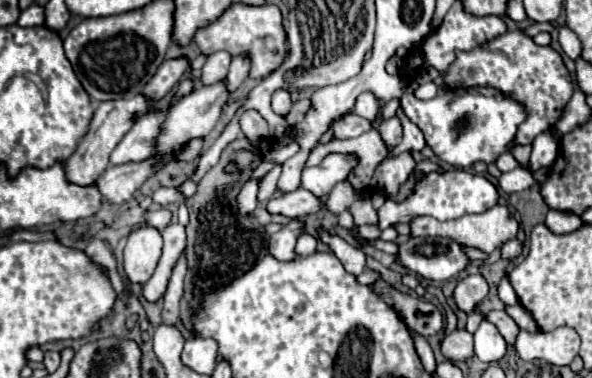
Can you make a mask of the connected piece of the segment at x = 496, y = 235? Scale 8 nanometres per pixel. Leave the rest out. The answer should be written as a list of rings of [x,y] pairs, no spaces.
[[[494,205],[492,209],[488,209],[480,215],[464,215],[462,219],[454,219],[454,221],[446,221],[446,223],[440,223],[434,217],[418,217],[418,219],[410,221],[412,237],[448,237],[464,247],[474,247],[484,253],[492,253],[494,249],[502,247],[508,239],[514,239],[516,233],[518,233],[518,223],[504,205]]]

